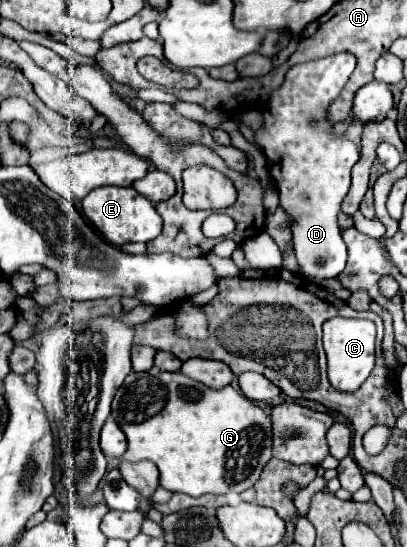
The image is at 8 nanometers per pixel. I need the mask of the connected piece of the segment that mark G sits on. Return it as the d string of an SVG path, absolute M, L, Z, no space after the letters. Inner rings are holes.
M153 366L147 372L131 372L125 378L113 398L111 416L127 436L127 452L123 454L123 460L155 462L161 472L161 486L169 492L183 492L195 498L209 492L239 494L255 486L261 470L271 460L271 418L233 386L213 390L201 382L183 376L181 372L165 372Z

